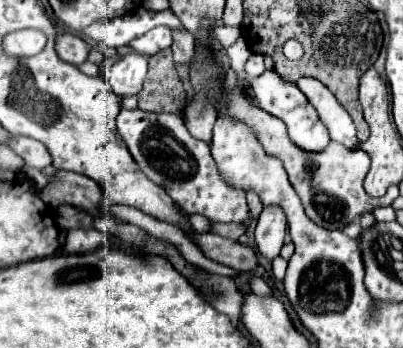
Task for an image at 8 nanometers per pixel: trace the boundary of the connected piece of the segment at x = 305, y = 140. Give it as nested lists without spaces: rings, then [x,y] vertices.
[[[264,71],[260,77],[252,79],[252,91],[254,91],[254,97],[256,97],[258,105],[266,113],[270,113],[270,115],[274,115],[274,117],[278,117],[286,123],[288,137],[294,141],[294,145],[298,145],[304,151],[324,151],[326,149],[326,145],[330,143],[328,129],[318,119],[316,109],[308,103],[304,93],[294,83],[288,83],[288,81],[280,79],[274,71]]]

